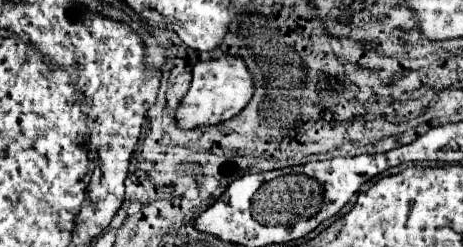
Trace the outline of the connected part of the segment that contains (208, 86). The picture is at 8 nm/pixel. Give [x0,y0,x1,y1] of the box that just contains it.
[178,56,254,128]

